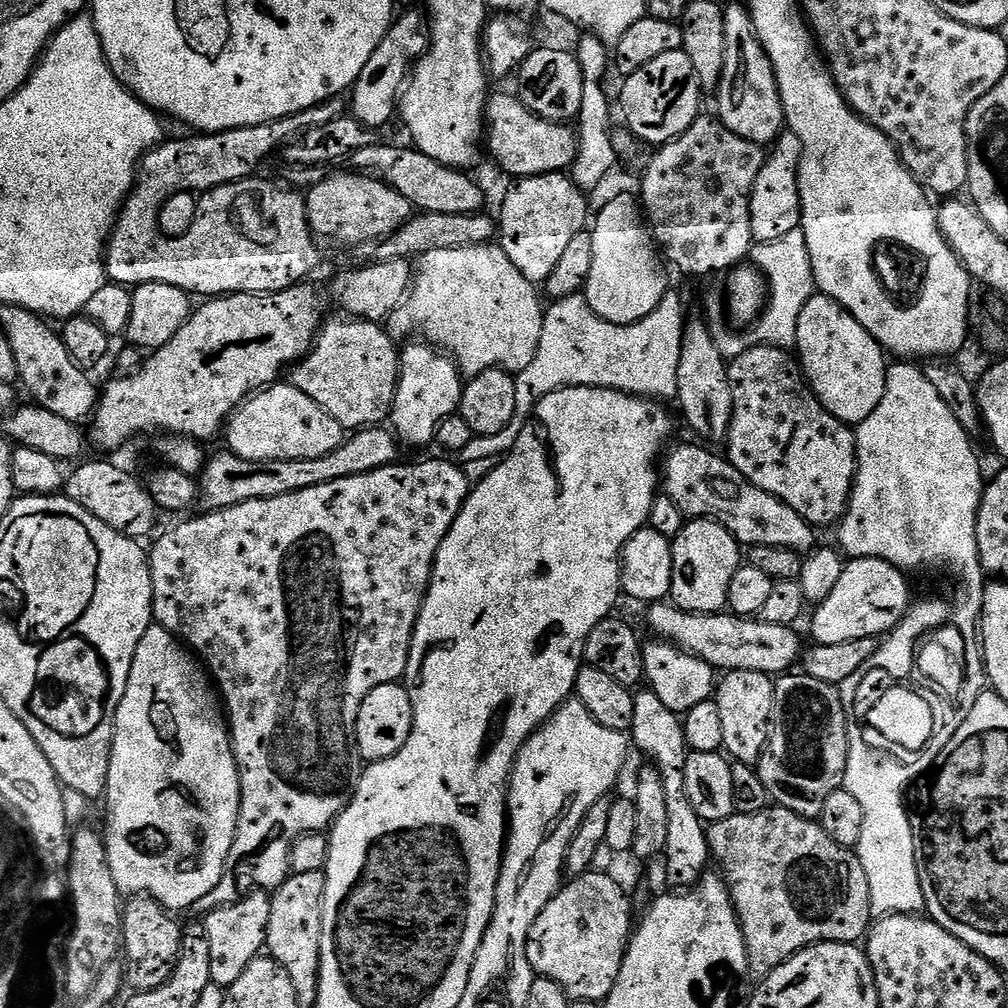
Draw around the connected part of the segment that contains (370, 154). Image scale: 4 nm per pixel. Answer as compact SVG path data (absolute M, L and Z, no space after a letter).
M381 142L366 146L366 150L358 150L350 157L351 167L383 180L385 184L398 190L402 198L410 201L413 209L420 212L474 214L485 207L484 192L468 177L467 171L447 168L445 164L434 162L434 158L416 151L415 147L387 148L386 144Z

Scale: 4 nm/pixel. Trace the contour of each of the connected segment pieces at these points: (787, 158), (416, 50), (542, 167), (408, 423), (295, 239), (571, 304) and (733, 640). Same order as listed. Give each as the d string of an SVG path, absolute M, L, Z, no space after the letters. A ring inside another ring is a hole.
M787 130L771 145L762 170L750 194L750 230L755 243L778 242L786 234L800 228L802 202L800 201L800 167L802 166L802 141L798 134Z
M408 12L397 15L391 30L382 38L378 50L374 50L370 62L366 62L366 70L357 78L350 89L351 115L368 128L383 129L383 124L388 124L398 112L398 101L406 87L406 81L410 76L410 69L416 61L428 51L428 34L426 20L423 15L416 12Z
M500 92L489 95L486 109L486 152L496 159L496 164L512 178L541 176L547 172L564 172L576 160L578 136L567 123L555 124L535 116L519 95Z
M408 342L400 348L400 377L392 403L390 428L401 445L424 448L435 441L438 426L446 418L457 415L465 381L460 369L439 347L427 342Z
M333 98L333 99L330 99L330 100L324 100L324 101L323 101L323 102L321 102L321 104L315 104L315 105L314 105L314 106L310 106L310 107L309 107L309 108L307 108L307 109L306 109L306 110L302 110L302 111L301 111L301 112L299 112L299 113L298 113L298 114L290 114L290 115L289 115L289 116L287 116L287 117L286 117L286 118L278 118L278 119L277 119L277 120L275 120L275 121L274 121L274 122L270 122L270 123L269 123L269 124L259 124L259 125L258 125L258 126L250 126L250 127L249 127L249 128L235 128L235 129L234 129L234 130L230 130L230 131L229 131L229 132L214 132L214 133L211 133L211 134L188 134L188 135L192 135L192 136L188 136L188 137L186 137L186 138L185 138L185 140L171 140L171 138L168 138L168 139L165 139L165 140L164 140L164 141L163 141L163 142L161 142L161 143L159 143L159 144L157 144L157 145L156 145L156 147L155 147L155 148L153 148L153 149L152 149L152 151L151 151L151 152L148 152L148 153L147 153L147 154L146 154L146 155L144 155L144 159L143 159L143 160L141 160L141 162L140 162L140 166L139 166L139 169L138 169L138 171L137 171L137 173L136 173L136 182L135 182L135 185L134 185L134 187L133 187L133 190L132 190L132 195L131 195L131 196L129 196L129 197L128 197L128 199L127 199L127 200L125 200L125 201L124 201L124 206L123 206L123 208L121 208L121 209L120 209L120 215L119 215L119 216L117 216L117 218L116 218L116 225L115 225L115 226L113 226L113 227L112 227L112 235L111 235L111 236L109 236L109 237L108 237L108 243L107 243L107 245L106 245L106 251L105 251L105 254L104 254L104 271L105 271L105 273L106 273L106 276L107 276L107 279L108 279L108 280L109 280L109 281L111 281L111 283L113 283L113 284L123 284L123 285L125 285L125 286L135 286L135 285L138 285L138 284L145 284L145 283L146 283L146 282L166 282L166 286L178 286L178 287L179 287L179 288L180 288L180 289L182 289L182 291L184 291L184 292L186 292L186 293L189 293L189 294L195 294L195 295L196 295L196 296L197 296L197 297L199 297L199 296L198 296L198 295L200 295L200 298L215 298L215 297L217 297L217 296L230 296L230 295L233 295L233 294L235 294L235 293L237 293L237 292L255 292L255 293L257 293L257 294L275 294L275 293L278 293L278 292L281 292L281 291L282 291L282 290L286 290L286 289L287 289L287 288L295 288L295 287L296 287L296 285L297 285L297 284L299 284L299 283L301 283L301 282L304 282L304 281L307 281L307 280L308 280L308 279L309 279L309 277L308 277L308 275L310 275L310 274L311 274L311 272L312 272L312 271L314 271L314 270L315 270L315 268L316 268L316 267L318 267L318 266L319 266L319 264L320 264L320 248L319 248L319 246L320 246L320 247L321 247L321 245L320 245L320 244L319 244L319 243L318 243L318 240L317 240L317 237L316 237L316 236L315 236L315 235L314 235L314 233L313 233L313 230L312 230L312 227L311 227L311 226L310 226L310 225L309 225L309 224L308 224L308 206L307 206L307 203L306 203L306 200L305 200L305 197L304 197L304 196L303 196L303 195L301 195L301 193L300 193L300 196L299 196L299 194L298 194L298 193L296 193L296 192L291 192L291 190L292 190L292 191L296 191L296 190L293 190L293 189L292 189L292 188L291 188L291 187L288 187L288 188L289 188L289 189L288 189L288 188L279 188L279 186L278 186L278 185L276 185L276 184L271 184L271 182L270 182L270 181L268 181L268 180L244 180L244 179L246 179L246 178L247 178L247 176L248 176L248 175L250 175L250 174L251 174L251 172L252 172L252 171L254 171L254 170L255 170L255 168L256 168L256 167L258 167L258 166L259 166L259 164L260 164L260 163L262 163L262 162L263 162L263 160L264 160L264 159L266 159L266 158L267 158L267 156L268 156L268 155L270 155L270 154L271 154L271 152L276 152L276 151L277 151L277 152L276 152L276 153L279 153L279 152L280 152L280 151L281 151L281 150L282 150L282 149L284 149L284 148L286 148L286 147L287 147L287 146L288 146L288 145L289 145L289 144L292 144L292 143L293 143L293 141L295 141L295 140L299 140L299 139L300 139L300 136L301 136L301 135L302 135L302 134L306 134L306 133L307 133L307 132L309 132L309 131L310 131L310 130L314 130L314 129L315 129L315 128L317 128L317 127L318 127L318 126L326 126L326 124L327 124L327 123L328 123L328 122L334 122L334 120L335 120L335 119L336 119L336 118L338 118L338 117L339 117L339 116L342 116L342 115L345 115L345 112L346 112L346 104L345 104L345 101L344 101L344 104L343 104L343 102L342 102L342 101L343 101L343 99L340 99L340 98ZM183 192L190 192L190 193L193 193L193 194L201 194L201 193L200 193L200 192L208 192L208 193L206 193L206 194L205 194L205 196L204 196L204 197L203 197L203 196L202 196L202 195L201 195L201 196L200 196L200 197L199 197L199 199L197 199L197 201L196 201L196 221L195 221L195 222L194 222L194 223L193 223L193 224L192 224L192 225L191 225L191 226L190 226L190 230L189 230L189 231L188 231L188 233L186 233L186 235L184 235L184 236L165 236L165 235L164 235L164 232L163 232L163 230L161 230L161 228L159 228L159 226L158 226L158 221L159 221L159 219L160 219L160 208L161 208L161 207L162 207L162 206L166 206L166 202L167 202L167 201L168 201L168 200L169 200L169 199L170 199L170 198L171 198L171 197L172 197L172 196L173 196L173 195L174 195L174 194L182 194L182 193L183 193Z
M670 290L658 302L658 306L646 318L642 318L636 324L611 324L598 314L588 304L583 294L567 296L561 300L552 300L547 305L544 321L542 322L542 338L538 338L538 353L534 361L526 366L526 370L515 375L515 389L517 391L517 405L514 408L514 418L506 429L496 435L475 436L458 456L465 465L474 464L505 455L513 448L522 434L526 422L532 416L538 401L546 394L564 387L600 387L617 389L628 395L641 395L645 398L657 398L660 400L675 399L677 394L678 363L682 354L682 334L686 323L684 316L684 304L676 290Z
M671 602L653 604L647 609L651 635L683 648L690 656L702 658L710 667L724 672L754 670L770 677L787 673L797 667L802 656L800 636L795 627L774 626L759 618L735 614L684 612Z

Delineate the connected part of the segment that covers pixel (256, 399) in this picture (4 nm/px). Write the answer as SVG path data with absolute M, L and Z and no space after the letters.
M277 382L251 396L232 413L227 425L227 451L247 460L301 460L302 458L322 458L322 454L330 454L338 450L338 446L346 439L346 430L314 398L306 398L302 390L298 390L291 382Z

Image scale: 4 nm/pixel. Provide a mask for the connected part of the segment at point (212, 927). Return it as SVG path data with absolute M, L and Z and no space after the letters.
M253 890L238 902L215 908L203 917L206 942L210 942L210 978L215 987L226 990L234 982L238 982L240 975L246 971L246 966L250 966L250 962L254 962L265 951L271 905L267 891Z

